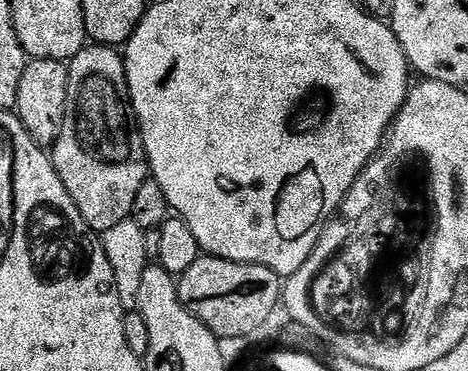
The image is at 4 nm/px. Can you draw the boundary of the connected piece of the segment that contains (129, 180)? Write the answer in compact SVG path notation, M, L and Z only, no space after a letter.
M87 45L81 53L69 60L68 66L72 118L62 126L60 137L52 148L52 158L60 181L64 181L64 189L68 189L68 197L76 201L81 222L86 223L91 232L101 233L130 218L136 192L148 178L146 150L142 131L138 128L138 116L131 113L125 58L113 47Z

